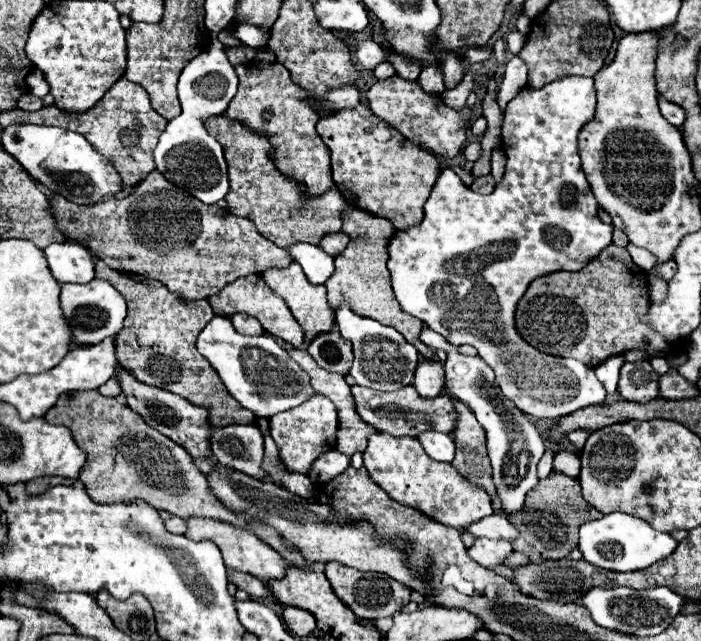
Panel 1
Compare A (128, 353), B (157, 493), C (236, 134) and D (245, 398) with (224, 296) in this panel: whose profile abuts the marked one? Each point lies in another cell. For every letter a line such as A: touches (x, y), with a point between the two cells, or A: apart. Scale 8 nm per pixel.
A: touches (210, 305)
B: apart
C: apart
D: touches (273, 336)

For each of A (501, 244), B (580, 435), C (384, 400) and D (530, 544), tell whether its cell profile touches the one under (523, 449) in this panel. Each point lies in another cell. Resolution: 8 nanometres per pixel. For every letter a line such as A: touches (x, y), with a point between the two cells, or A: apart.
A: touches (499, 385)
B: apart
C: touches (451, 395)
D: touches (524, 499)

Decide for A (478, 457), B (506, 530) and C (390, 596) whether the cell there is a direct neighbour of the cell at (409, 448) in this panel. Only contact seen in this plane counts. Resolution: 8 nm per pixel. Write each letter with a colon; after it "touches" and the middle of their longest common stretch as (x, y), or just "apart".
A: touches (470, 482)
B: touches (478, 520)
C: apart

